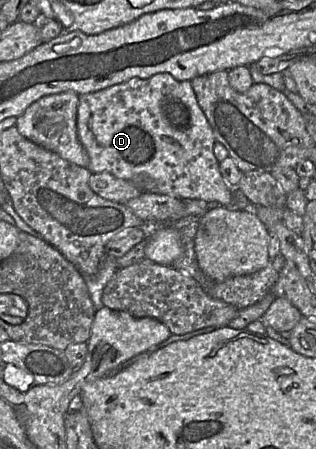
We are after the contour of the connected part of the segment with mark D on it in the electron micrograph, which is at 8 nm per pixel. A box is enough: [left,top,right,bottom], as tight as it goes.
[78,73,235,207]

